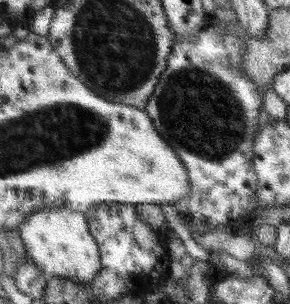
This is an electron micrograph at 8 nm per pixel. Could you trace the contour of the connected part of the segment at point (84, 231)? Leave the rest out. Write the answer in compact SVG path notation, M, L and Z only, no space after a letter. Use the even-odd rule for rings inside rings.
M51 207L39 209L25 217L18 229L28 257L45 275L63 277L75 283L89 286L101 269L100 252L89 228L83 212L73 211L69 207Z

